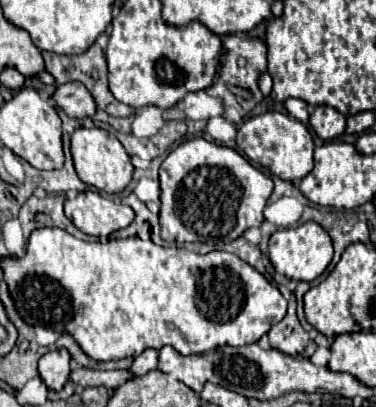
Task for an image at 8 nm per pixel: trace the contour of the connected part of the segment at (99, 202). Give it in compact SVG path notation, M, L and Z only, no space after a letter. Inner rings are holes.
M83 191L65 201L65 215L73 225L93 237L109 237L113 231L125 229L133 223L135 211L123 203L113 203L95 191Z

